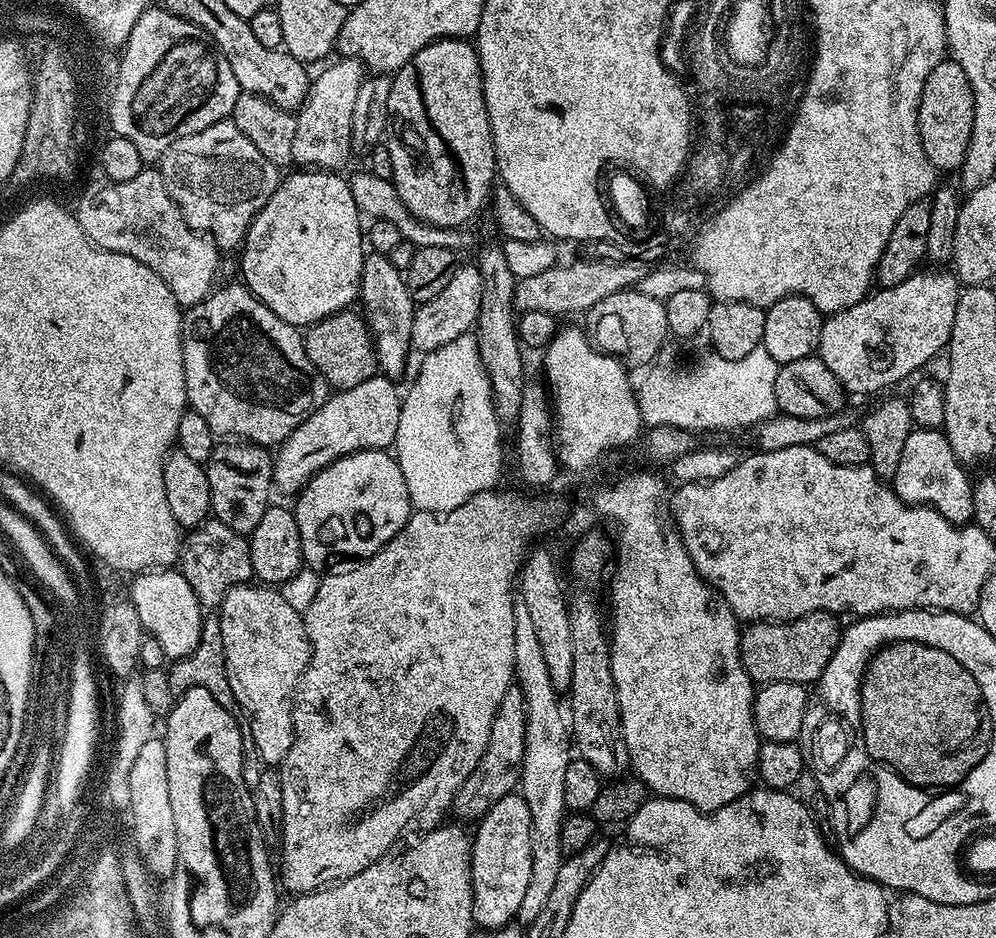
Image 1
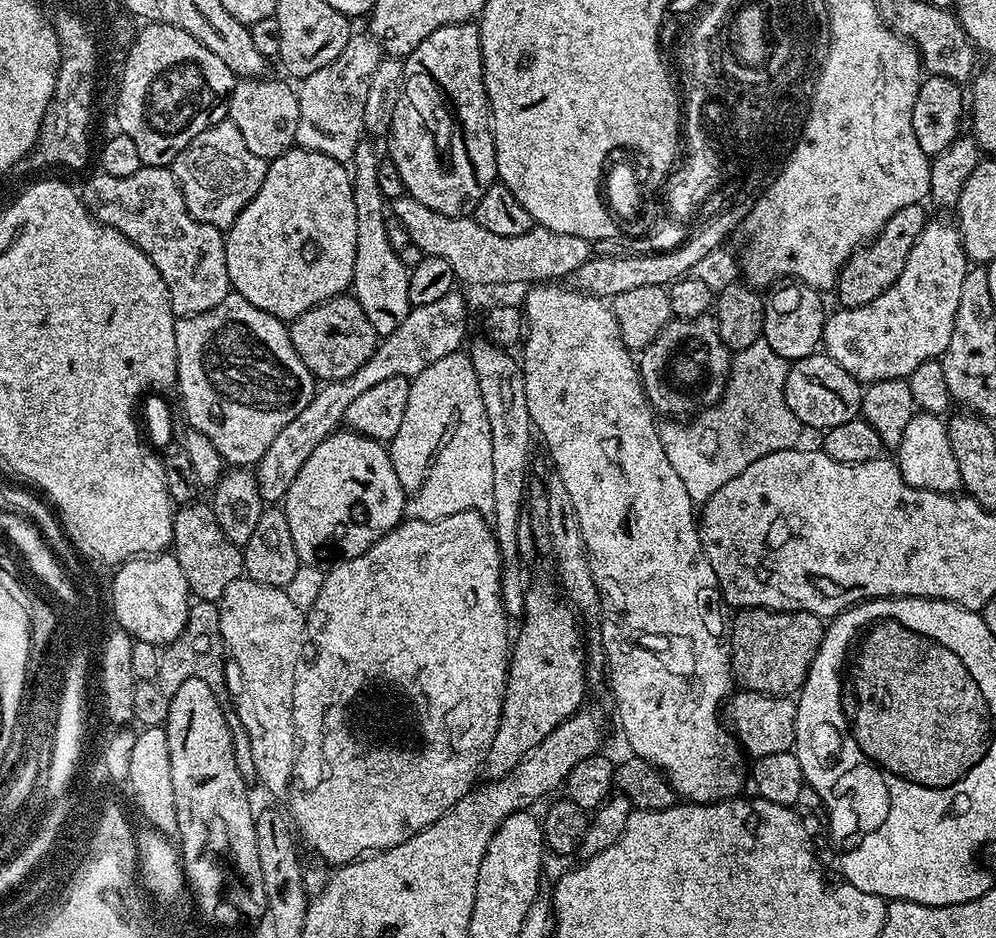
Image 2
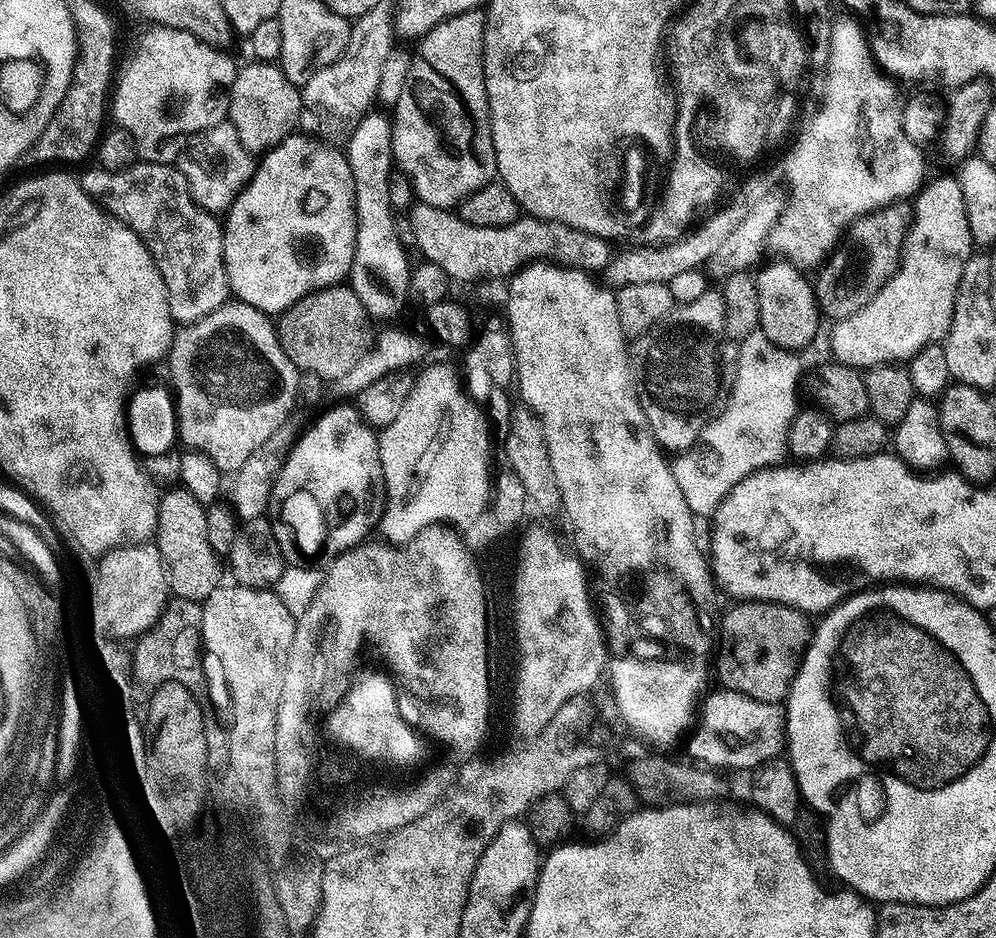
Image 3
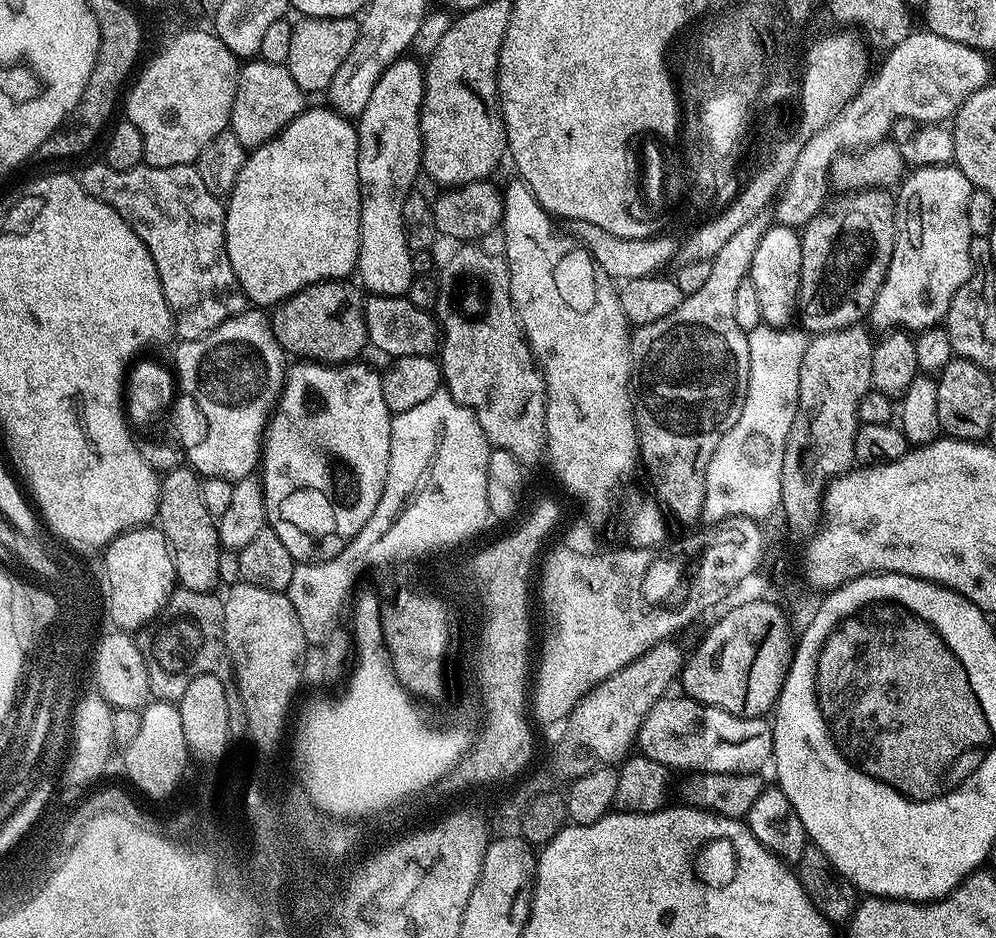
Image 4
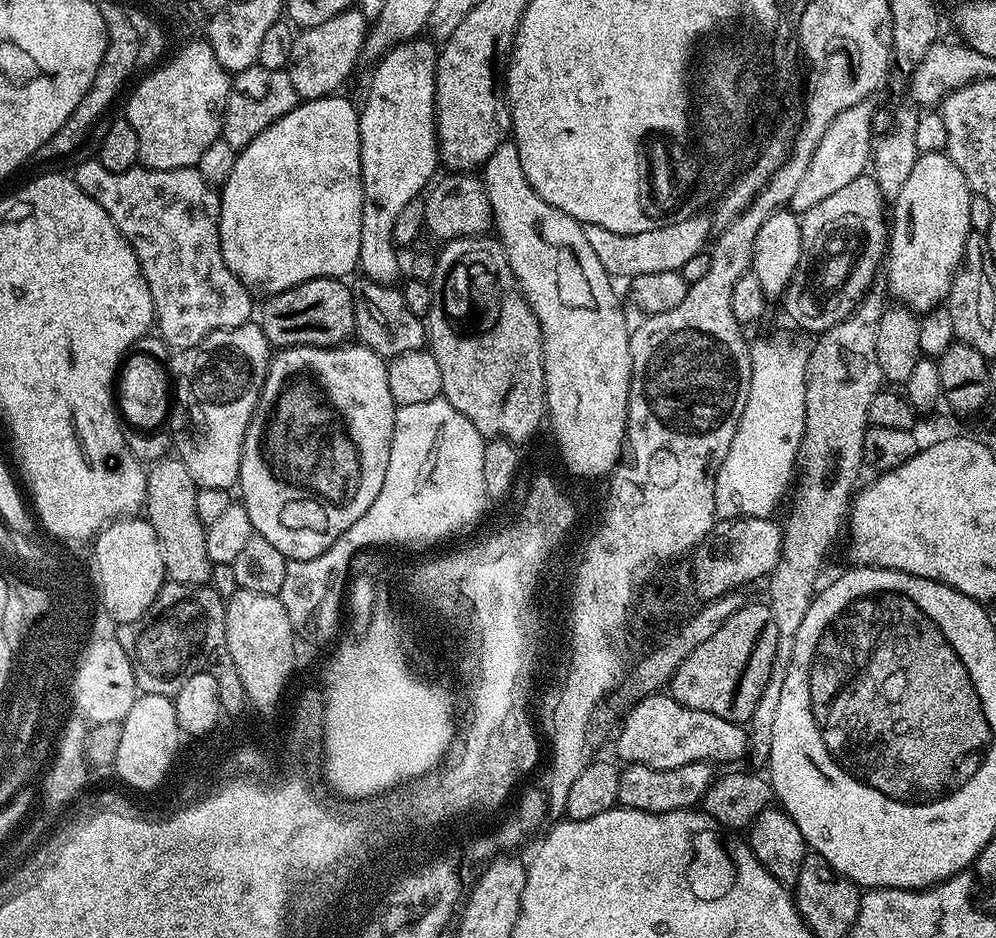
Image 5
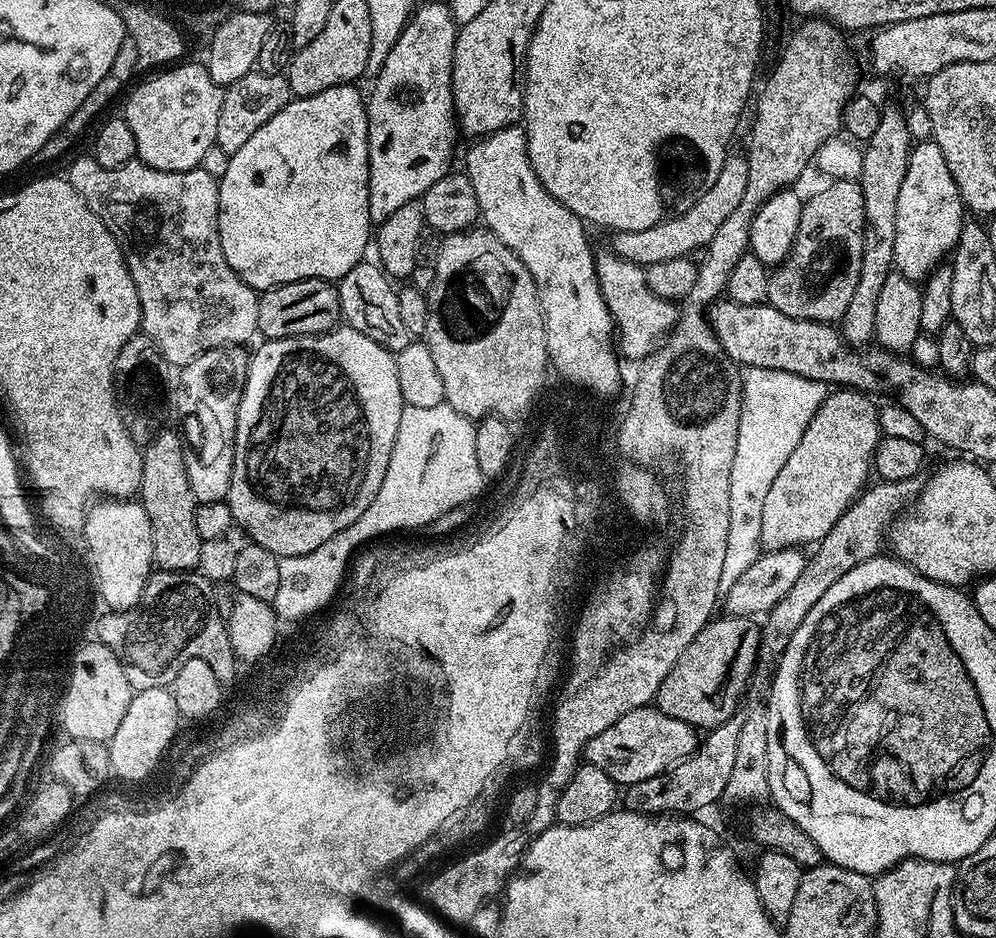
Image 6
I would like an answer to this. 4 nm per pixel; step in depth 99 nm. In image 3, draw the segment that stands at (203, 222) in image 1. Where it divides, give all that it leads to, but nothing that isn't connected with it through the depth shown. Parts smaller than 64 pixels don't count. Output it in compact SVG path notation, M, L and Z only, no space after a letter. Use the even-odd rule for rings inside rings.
M227 122L199 133L192 142L178 157L178 167L190 186L190 194L199 208L205 208L213 214L227 213L238 194L250 182L257 161L253 153L242 146L242 141L238 139L238 130L234 130L234 126Z

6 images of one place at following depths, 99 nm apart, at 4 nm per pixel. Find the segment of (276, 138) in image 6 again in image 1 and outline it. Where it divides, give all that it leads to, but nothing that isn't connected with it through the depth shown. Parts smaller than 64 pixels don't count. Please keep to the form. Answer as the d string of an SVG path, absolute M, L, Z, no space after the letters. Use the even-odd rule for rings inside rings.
M292 170L281 179L279 186L274 190L274 194L270 198L270 202L266 202L266 206L262 206L262 210L256 215L252 224L248 228L248 232L244 235L244 242L239 249L240 252L240 276L245 288L249 288L252 294L266 305L270 310L274 310L274 314L278 314L278 318L282 318L287 324L295 324L297 326L311 326L317 324L322 318L333 316L335 312L345 311L349 307L351 300L355 301L360 294L360 279L362 278L362 266L364 265L364 257L366 255L366 236L362 231L362 217L358 206L354 202L354 194L352 193L351 183L343 175L335 172L322 172L319 170Z

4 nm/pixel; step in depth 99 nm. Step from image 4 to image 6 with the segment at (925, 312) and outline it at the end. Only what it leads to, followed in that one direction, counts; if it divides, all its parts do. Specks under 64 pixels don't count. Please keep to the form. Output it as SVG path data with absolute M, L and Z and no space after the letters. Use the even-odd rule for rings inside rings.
M933 139L913 143L906 176L902 178L902 186L898 189L898 218L894 221L895 271L911 280L923 281L935 268L941 267L949 253L955 249L964 223L966 209L958 194L958 186L950 174L950 166L946 166L946 158L942 158L942 150Z

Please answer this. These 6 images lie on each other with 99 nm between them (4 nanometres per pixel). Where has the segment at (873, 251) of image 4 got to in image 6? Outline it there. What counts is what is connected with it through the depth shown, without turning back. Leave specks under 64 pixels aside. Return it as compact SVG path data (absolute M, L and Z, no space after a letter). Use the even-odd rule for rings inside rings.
M855 179L832 180L825 188L820 188L812 197L804 200L802 218L798 222L798 234L794 238L792 252L781 263L775 265L774 271L768 277L768 299L767 303L773 304L782 314L790 314L790 318L799 320L816 320L819 324L832 324L843 321L846 314L846 306L850 306L850 298L854 298L854 290L858 287L858 270L862 270L862 242L864 241L864 202L862 190Z

